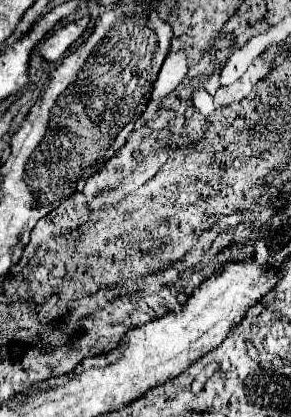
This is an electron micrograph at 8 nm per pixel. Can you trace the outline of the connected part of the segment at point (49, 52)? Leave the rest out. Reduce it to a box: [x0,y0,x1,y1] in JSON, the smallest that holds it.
[40,17,90,61]

